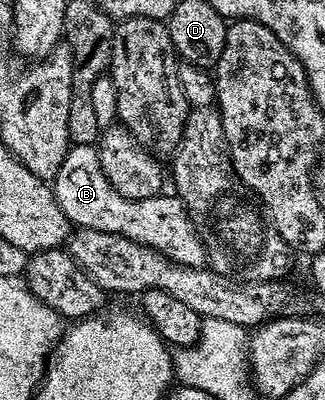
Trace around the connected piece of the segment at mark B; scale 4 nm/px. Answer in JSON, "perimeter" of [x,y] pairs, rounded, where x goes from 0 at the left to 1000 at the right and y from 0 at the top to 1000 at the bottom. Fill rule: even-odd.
{"perimeter":[[[237,360],[206,373],[200,405],[175,425],[163,453],[169,503],[222,563],[286,575],[372,585],[425,610],[492,630],[538,660],[615,668],[637,648],[637,628],[606,585],[600,560],[560,500],[535,485],[492,485],[443,500],[372,495],[342,470],[335,445],[311,425],[302,378],[274,360]]]}

